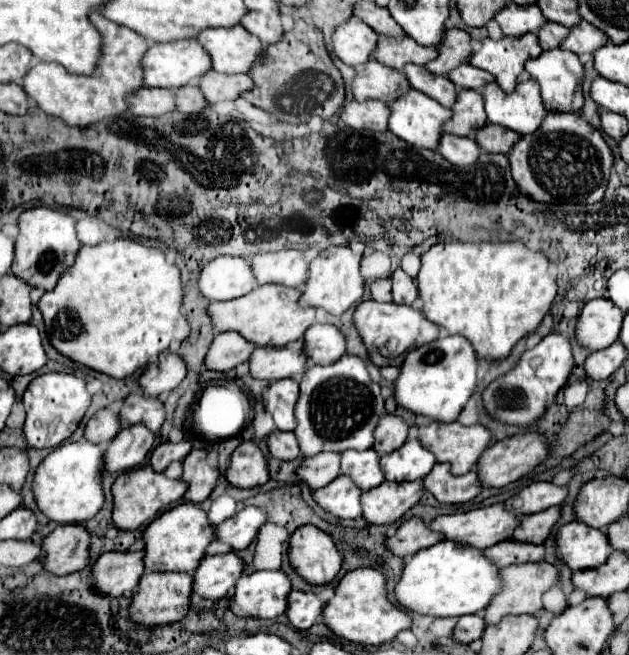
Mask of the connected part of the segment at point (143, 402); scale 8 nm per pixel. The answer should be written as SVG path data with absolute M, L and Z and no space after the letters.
M133 389L119 411L119 419L123 427L145 425L147 429L157 433L165 421L165 409L157 397L143 397L139 389Z

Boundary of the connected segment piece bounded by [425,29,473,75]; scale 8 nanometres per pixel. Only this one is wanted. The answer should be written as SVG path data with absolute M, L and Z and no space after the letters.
M447 29L443 43L437 49L439 57L425 65L435 75L447 75L451 69L469 63L469 57L473 53L471 37L463 29Z

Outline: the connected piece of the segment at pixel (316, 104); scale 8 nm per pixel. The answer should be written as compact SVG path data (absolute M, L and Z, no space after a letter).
M297 21L293 31L287 31L281 41L267 47L267 59L255 65L251 79L255 87L243 99L285 123L307 123L313 115L331 119L345 101L345 81L327 51L325 37L305 21Z

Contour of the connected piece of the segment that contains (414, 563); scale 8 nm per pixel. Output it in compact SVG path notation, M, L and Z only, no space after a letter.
M439 541L405 561L401 579L395 585L395 597L405 609L421 615L461 617L483 611L499 589L499 569L481 549L455 545L453 541Z

